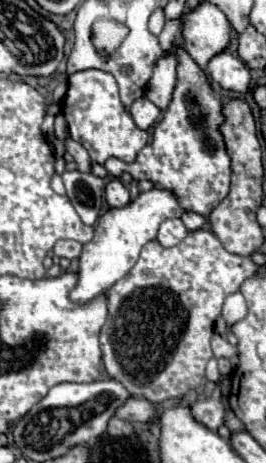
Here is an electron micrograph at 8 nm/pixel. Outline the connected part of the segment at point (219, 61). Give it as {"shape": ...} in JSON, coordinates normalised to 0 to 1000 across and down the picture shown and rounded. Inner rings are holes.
{"shape":[[[861,108],[823,112],[778,138],[778,160],[846,194],[929,199],[936,194],[936,147]]]}

